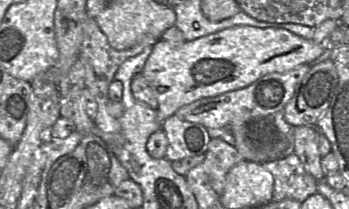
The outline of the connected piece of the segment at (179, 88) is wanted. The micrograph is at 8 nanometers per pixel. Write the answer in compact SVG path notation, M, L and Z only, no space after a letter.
M235 26L183 43L158 39L152 47L141 73L156 92L157 120L163 123L181 107L201 98L239 90L265 75L285 73L302 64L311 64L328 45L280 28Z

